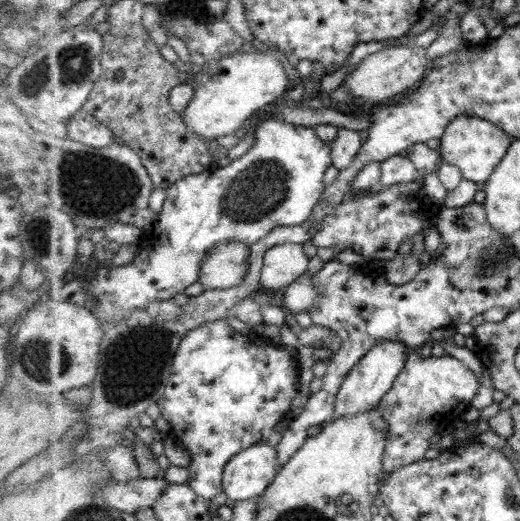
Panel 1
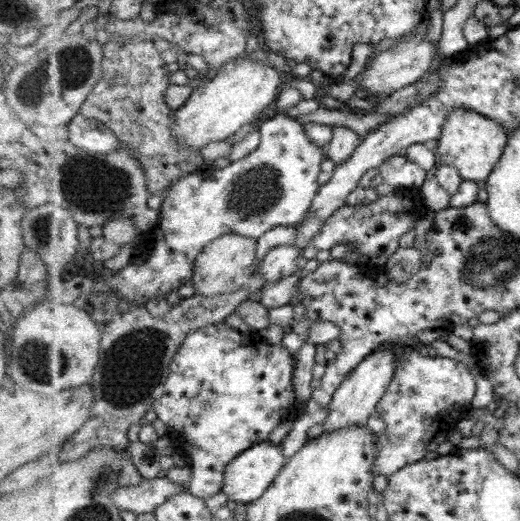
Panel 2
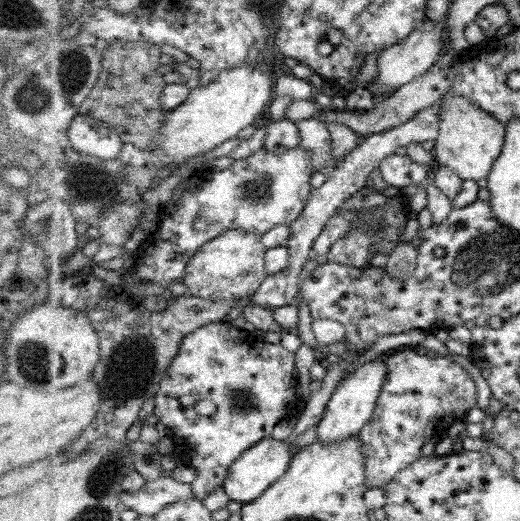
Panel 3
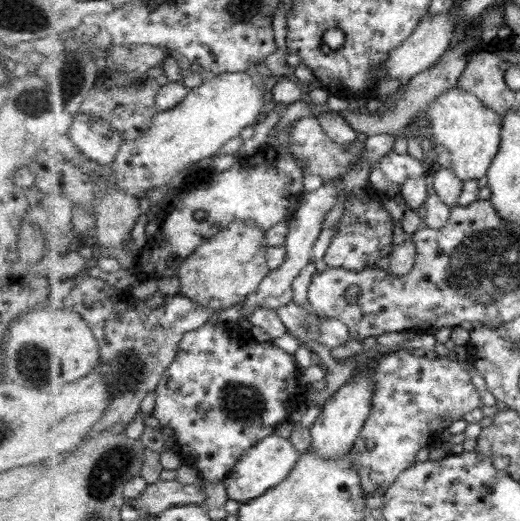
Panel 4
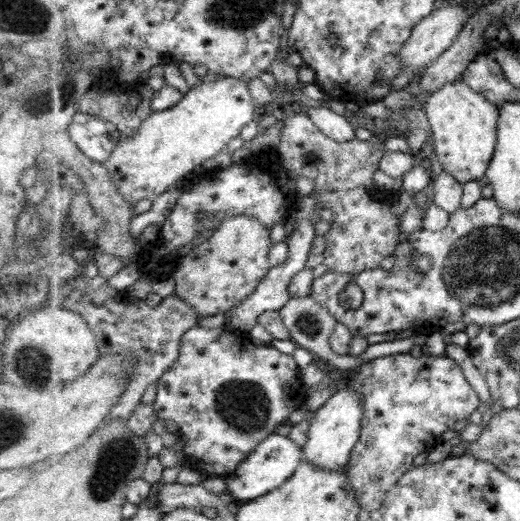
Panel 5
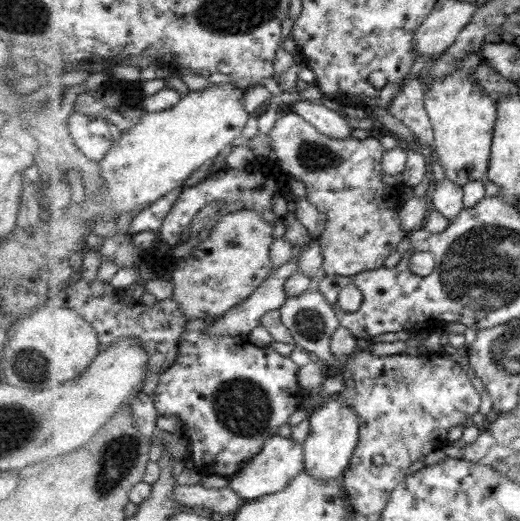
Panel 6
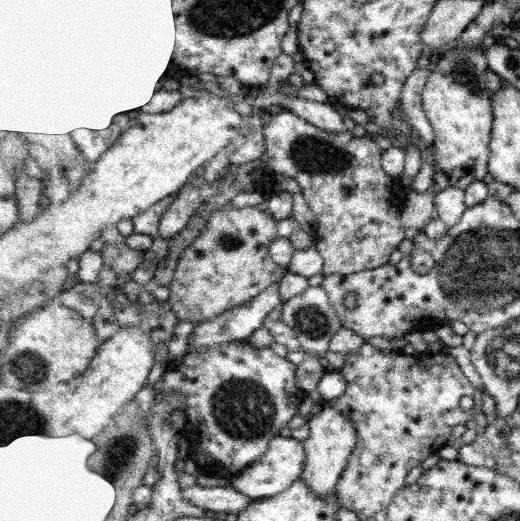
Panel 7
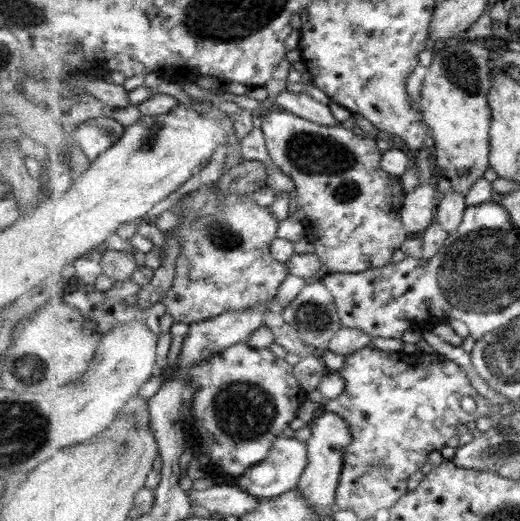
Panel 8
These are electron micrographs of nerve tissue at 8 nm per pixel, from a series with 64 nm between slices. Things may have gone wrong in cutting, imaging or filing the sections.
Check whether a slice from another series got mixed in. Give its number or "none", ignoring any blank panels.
none

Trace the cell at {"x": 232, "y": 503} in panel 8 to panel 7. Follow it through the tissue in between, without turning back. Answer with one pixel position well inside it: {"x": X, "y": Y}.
{"x": 223, "y": 500}

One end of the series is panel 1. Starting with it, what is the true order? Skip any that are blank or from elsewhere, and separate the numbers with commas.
1, 2, 3, 4, 5, 6, 7, 8

